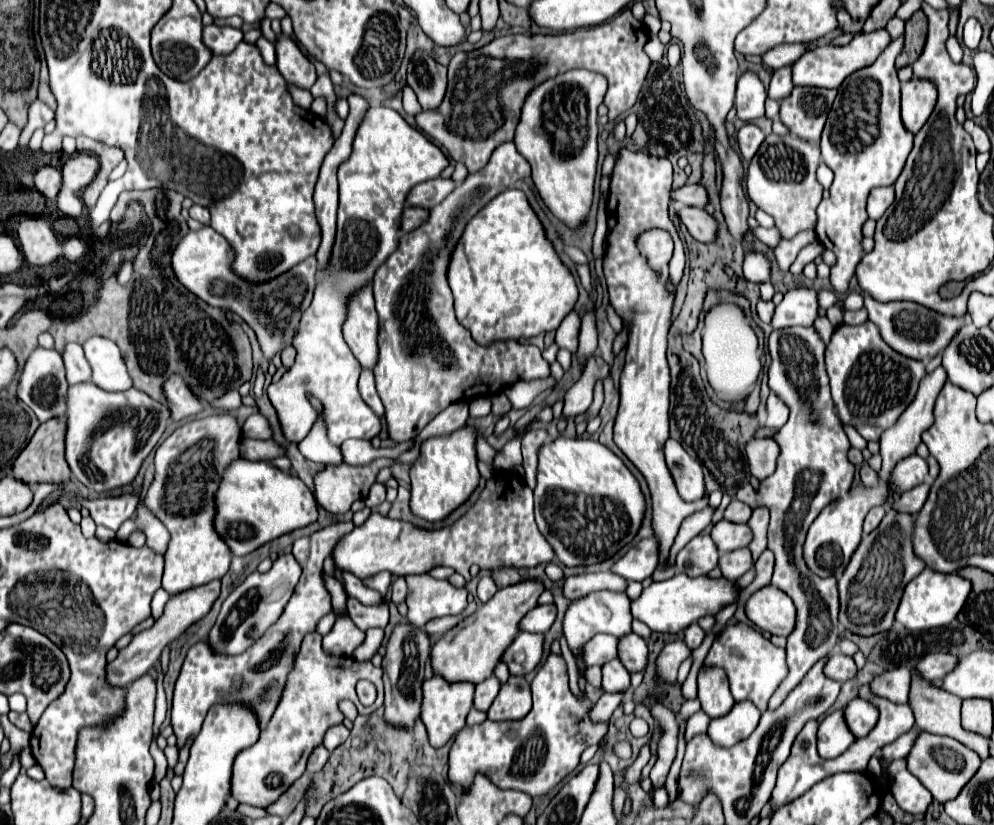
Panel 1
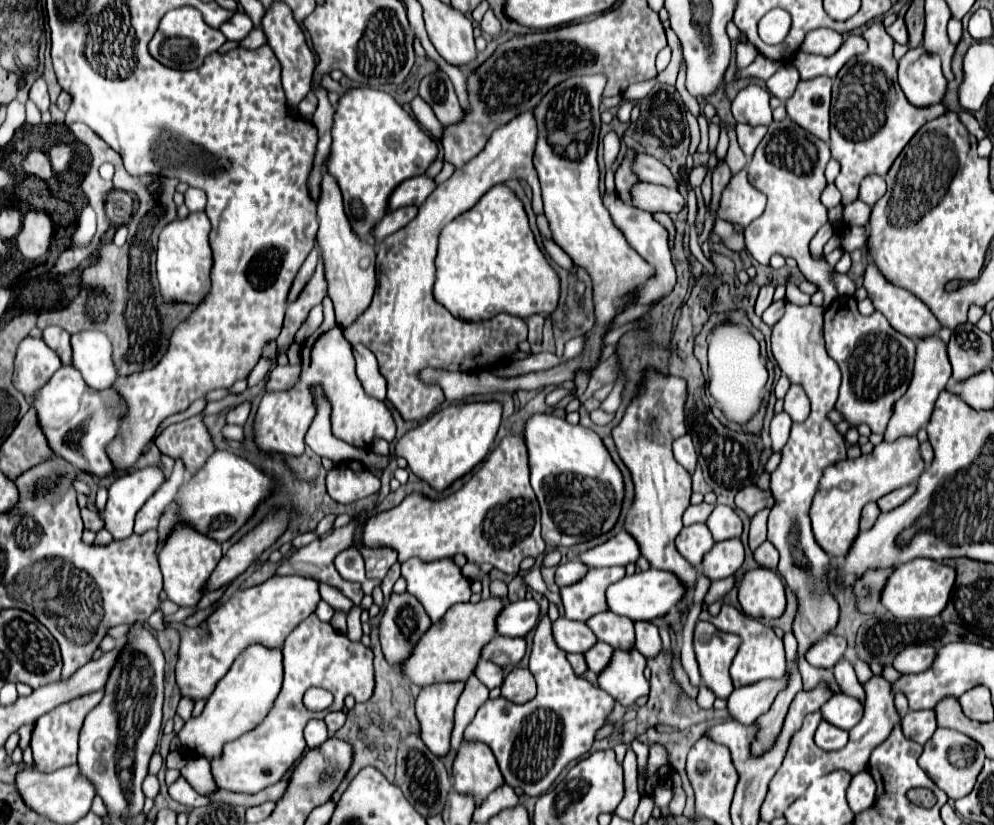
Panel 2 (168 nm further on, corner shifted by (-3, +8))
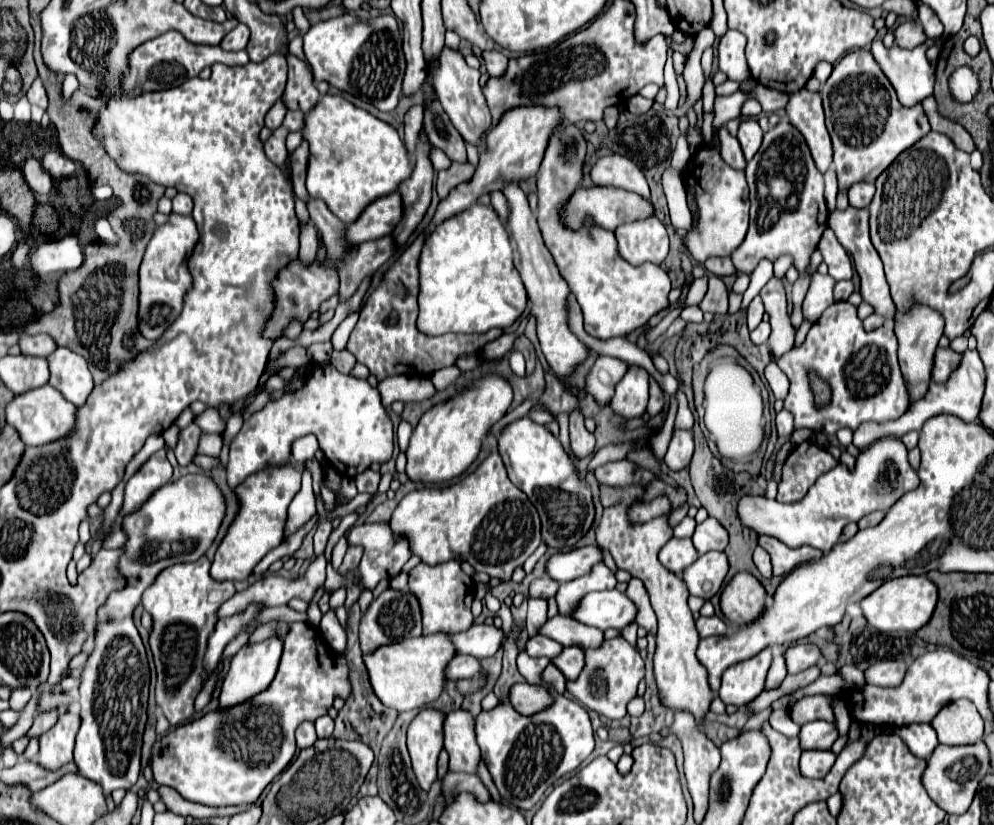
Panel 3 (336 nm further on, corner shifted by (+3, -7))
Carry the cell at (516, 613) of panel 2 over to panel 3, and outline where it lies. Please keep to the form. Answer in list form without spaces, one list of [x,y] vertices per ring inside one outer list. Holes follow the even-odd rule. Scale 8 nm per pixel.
[[[471,625],[467,631],[453,633],[451,639],[457,653],[483,659],[483,657],[495,655],[495,651],[501,647],[503,631],[489,625]]]

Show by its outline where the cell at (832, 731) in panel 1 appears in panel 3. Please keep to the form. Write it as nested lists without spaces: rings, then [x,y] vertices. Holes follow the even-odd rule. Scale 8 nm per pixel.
[[[803,751],[801,755],[801,775],[809,779],[819,779],[829,773],[829,769],[835,763],[835,753],[833,751]]]

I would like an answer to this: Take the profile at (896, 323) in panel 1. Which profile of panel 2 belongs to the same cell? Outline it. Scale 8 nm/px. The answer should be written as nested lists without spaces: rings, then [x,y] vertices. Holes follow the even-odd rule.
[[[869,262],[869,266],[867,266],[867,270],[865,270],[865,282],[863,282],[863,286],[865,286],[867,296],[869,296],[869,300],[873,302],[875,310],[879,310],[879,312],[889,320],[889,324],[891,324],[897,332],[905,334],[907,338],[919,340],[919,338],[923,338],[923,336],[933,336],[937,330],[943,328],[943,326],[939,324],[939,320],[935,318],[935,314],[929,312],[927,304],[923,304],[923,302],[921,302],[919,298],[915,298],[911,292],[907,292],[907,290],[903,290],[903,288],[897,288],[897,286],[893,286],[891,282],[887,282],[887,280],[879,274],[879,270],[875,268],[875,264],[871,264],[871,262]]]

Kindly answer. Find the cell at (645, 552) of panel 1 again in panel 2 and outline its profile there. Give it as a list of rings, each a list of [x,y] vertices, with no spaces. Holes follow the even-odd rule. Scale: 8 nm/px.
[[[619,532],[609,542],[581,554],[581,562],[585,562],[587,566],[593,566],[593,568],[637,564],[639,558],[641,558],[639,544],[635,544],[635,538],[629,532]]]

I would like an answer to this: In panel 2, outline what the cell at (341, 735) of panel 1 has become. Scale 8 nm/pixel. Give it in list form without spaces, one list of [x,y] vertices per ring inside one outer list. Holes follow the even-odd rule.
[[[329,712],[329,714],[325,716],[325,724],[327,724],[327,728],[329,728],[329,734],[333,736],[333,734],[345,724],[345,712]]]

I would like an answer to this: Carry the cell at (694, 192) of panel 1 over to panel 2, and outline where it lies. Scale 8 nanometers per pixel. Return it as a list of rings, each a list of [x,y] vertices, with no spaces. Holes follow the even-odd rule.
[[[637,154],[633,168],[635,168],[639,180],[661,184],[667,188],[679,188],[679,180],[671,174],[671,170],[649,154]]]

